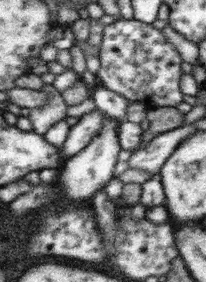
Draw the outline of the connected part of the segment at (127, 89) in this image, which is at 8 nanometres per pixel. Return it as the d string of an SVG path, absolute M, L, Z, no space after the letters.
M135 19L107 21L102 29L99 48L99 68L94 74L97 83L131 101L141 102L148 109L174 107L181 102L179 53L151 23Z

